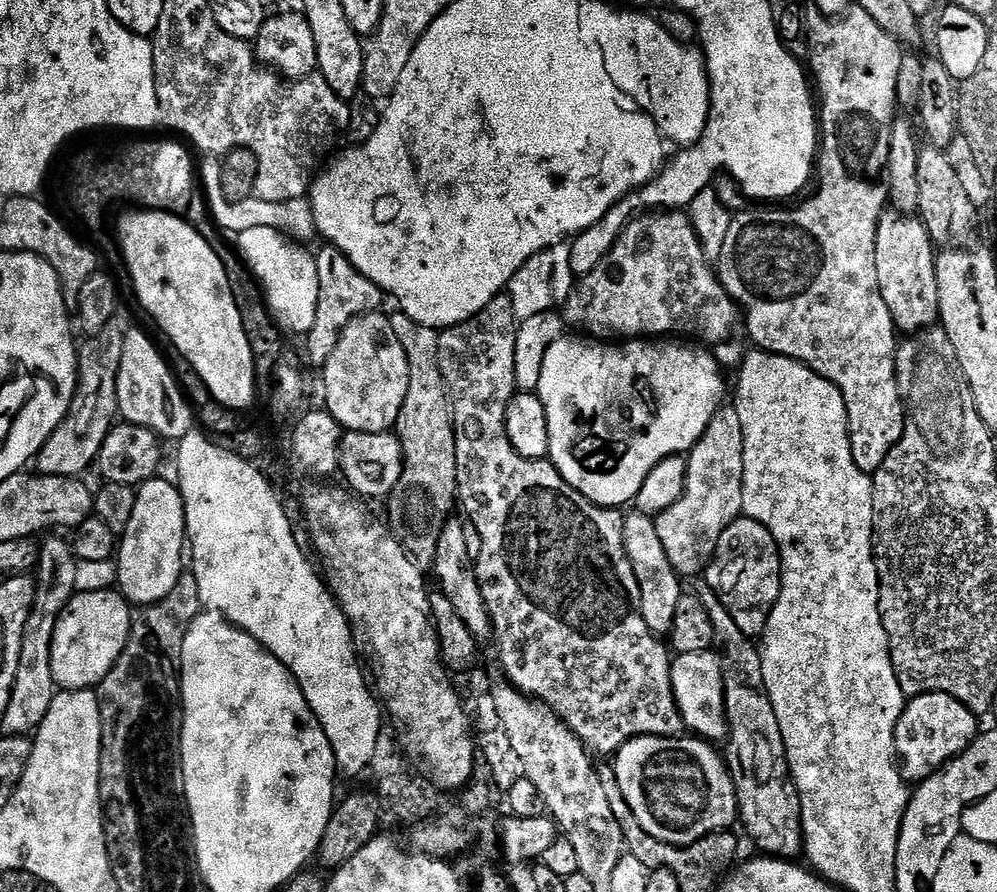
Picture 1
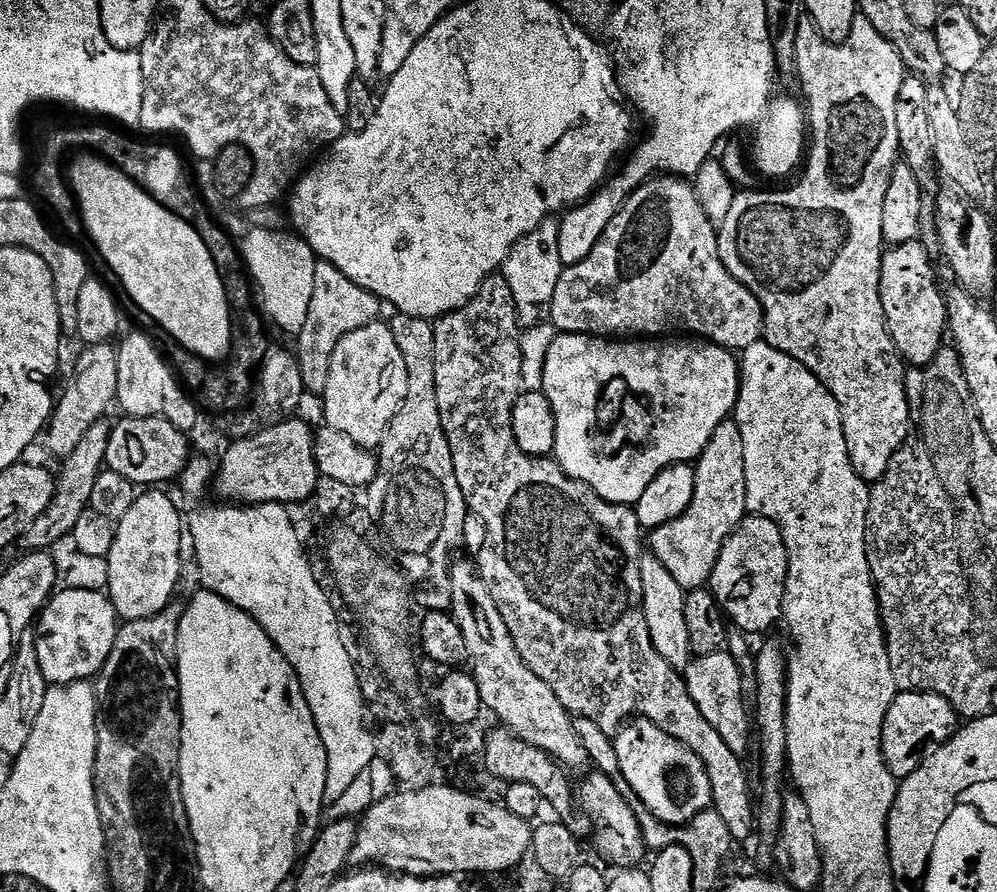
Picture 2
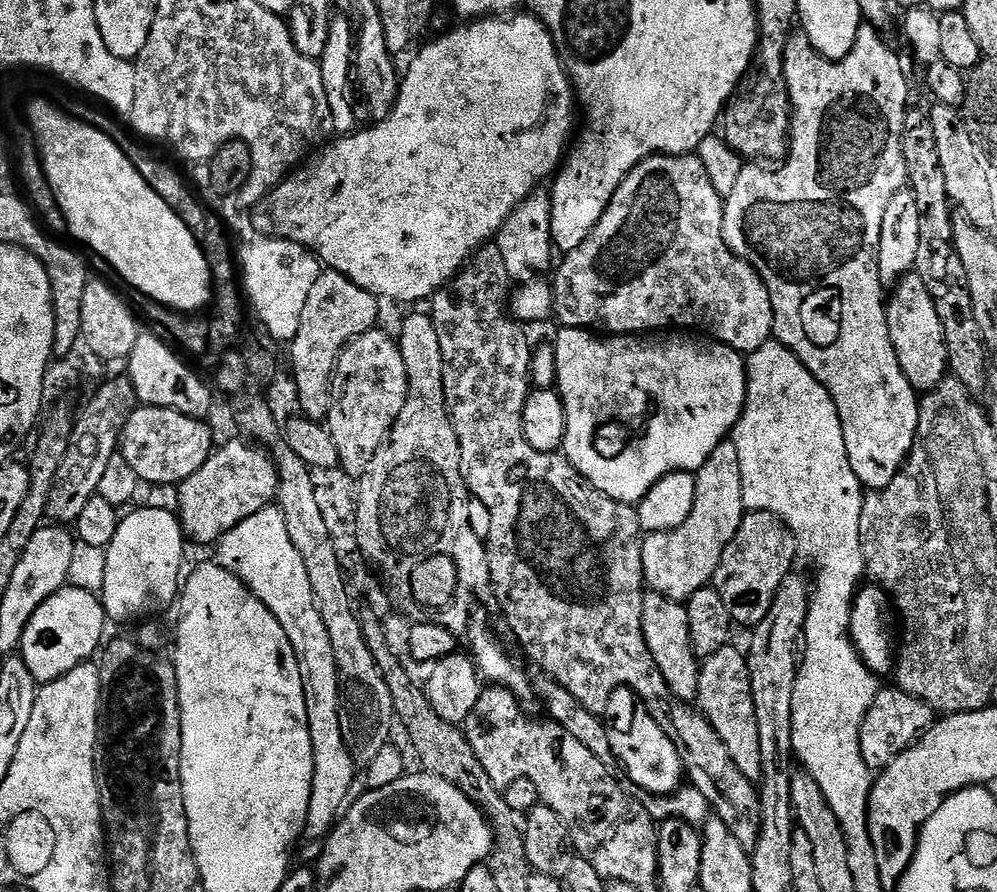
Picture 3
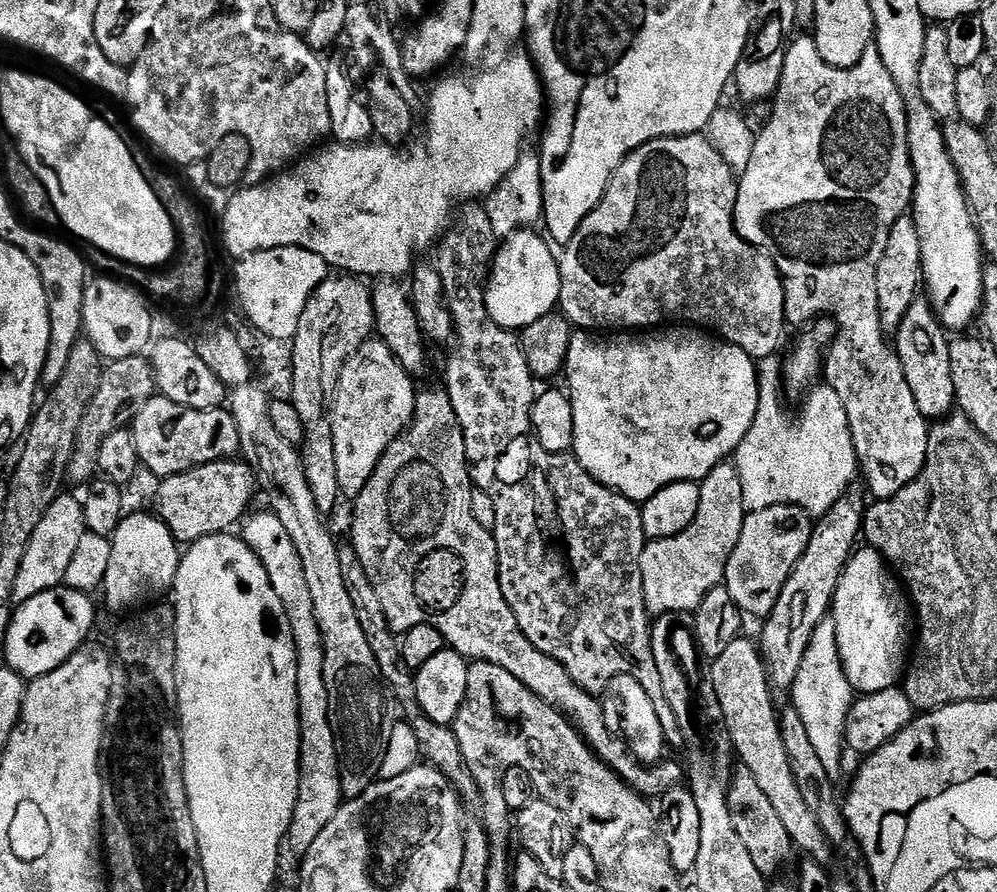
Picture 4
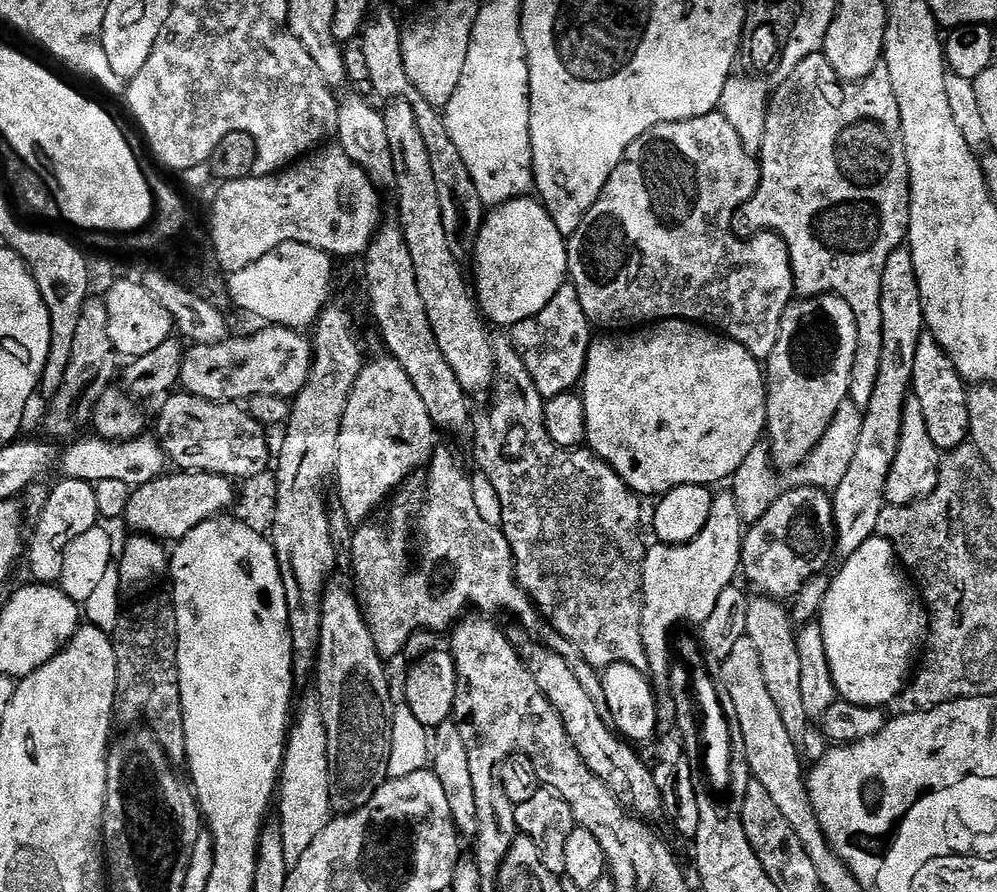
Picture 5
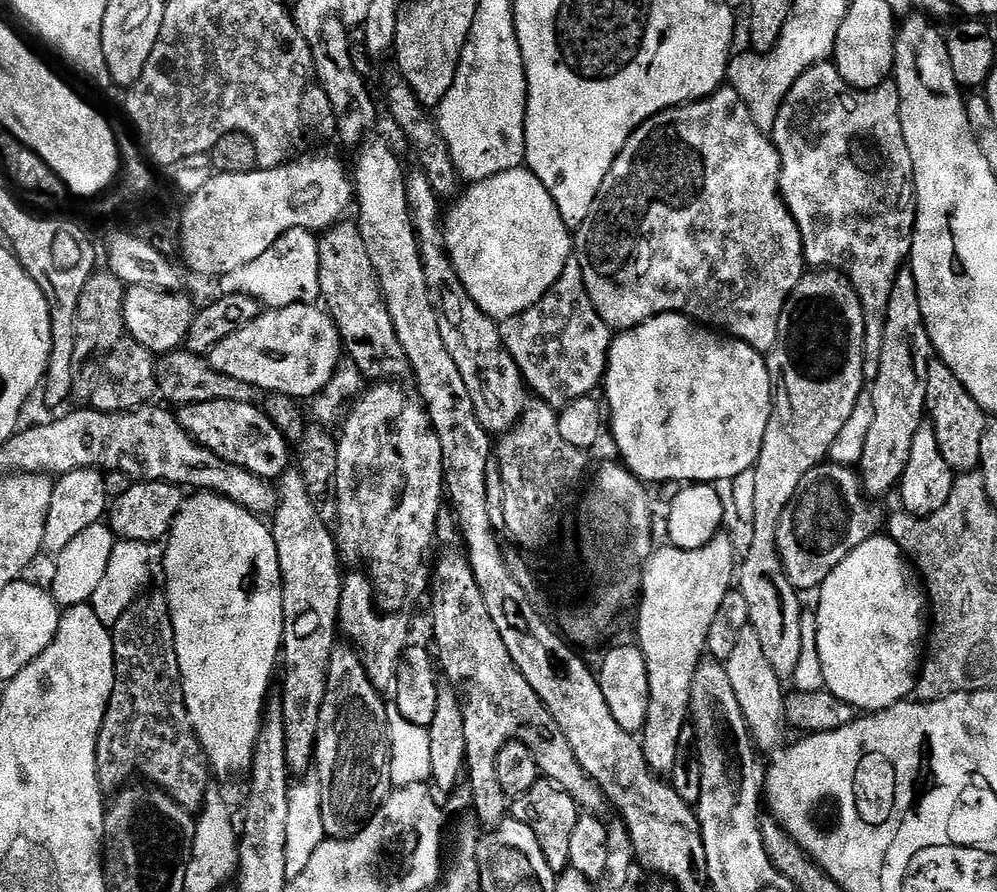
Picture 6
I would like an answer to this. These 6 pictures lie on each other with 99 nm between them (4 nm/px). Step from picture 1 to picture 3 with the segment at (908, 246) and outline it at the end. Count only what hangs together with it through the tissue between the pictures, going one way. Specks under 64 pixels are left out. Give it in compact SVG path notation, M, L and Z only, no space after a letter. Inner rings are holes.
M913 270L896 281L886 300L886 311L890 342L898 354L898 362L906 378L917 393L931 392L949 375L948 347L934 298L930 298L930 290L926 290L926 282L922 282L918 273Z

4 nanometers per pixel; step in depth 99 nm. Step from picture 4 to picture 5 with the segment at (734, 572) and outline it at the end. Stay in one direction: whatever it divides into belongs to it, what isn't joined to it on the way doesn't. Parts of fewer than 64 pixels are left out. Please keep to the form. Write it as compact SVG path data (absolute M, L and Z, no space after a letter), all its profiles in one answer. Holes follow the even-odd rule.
M789 487L787 490L781 492L777 500L766 511L761 512L758 519L755 521L756 524L747 529L744 533L744 549L740 551L740 563L742 565L742 576L745 576L750 583L756 587L755 591L757 593L763 594L765 596L773 597L781 602L787 601L787 596L789 598L794 598L802 590L802 586L807 580L811 580L813 576L821 575L825 571L824 567L832 560L832 552L834 556L834 549L838 544L838 533L836 530L836 519L834 518L834 510L832 509L832 499L833 497L829 495L825 489L822 488L794 488Z

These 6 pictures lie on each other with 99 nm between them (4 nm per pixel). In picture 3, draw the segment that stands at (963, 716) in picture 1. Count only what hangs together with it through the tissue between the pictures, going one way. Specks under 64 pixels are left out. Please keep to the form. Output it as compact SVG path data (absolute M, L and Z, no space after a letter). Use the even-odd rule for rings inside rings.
M881 687L860 727L860 745L866 766L873 770L889 768L896 758L911 748L934 723L934 709L925 700L906 694L900 688Z

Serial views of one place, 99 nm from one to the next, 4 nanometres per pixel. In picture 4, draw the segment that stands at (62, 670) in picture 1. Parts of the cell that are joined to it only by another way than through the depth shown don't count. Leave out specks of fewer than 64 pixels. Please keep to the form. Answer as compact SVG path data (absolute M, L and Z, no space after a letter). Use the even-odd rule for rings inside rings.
M67 586L51 588L34 598L30 598L25 604L19 605L13 611L10 630L6 634L6 646L2 649L2 656L5 656L7 667L12 668L23 676L25 681L37 680L39 676L50 674L62 666L62 662L70 659L75 652L85 647L88 635L96 624L96 608L92 605L93 597L86 592L79 592Z

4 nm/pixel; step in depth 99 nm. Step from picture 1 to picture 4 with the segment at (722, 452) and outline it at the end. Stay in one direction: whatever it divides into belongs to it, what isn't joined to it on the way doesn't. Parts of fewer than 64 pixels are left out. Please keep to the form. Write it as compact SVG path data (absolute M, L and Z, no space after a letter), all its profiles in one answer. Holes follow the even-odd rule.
M735 463L714 466L712 473L699 481L699 485L698 514L689 528L677 536L648 540L642 550L644 601L653 617L668 618L673 615L671 612L695 613L702 598L706 598L710 590L721 587L730 554L734 554L734 546L738 546L746 509Z

